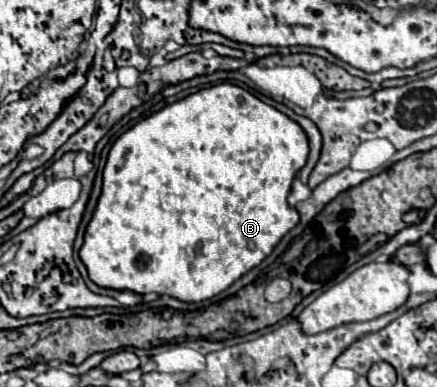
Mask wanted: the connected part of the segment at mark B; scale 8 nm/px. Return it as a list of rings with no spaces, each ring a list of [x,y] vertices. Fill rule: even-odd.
[[[217,84],[211,88],[203,88],[195,94],[189,94],[159,112],[151,114],[149,118],[137,122],[133,128],[123,132],[111,146],[107,164],[103,168],[103,186],[101,196],[95,206],[93,218],[85,230],[85,240],[79,250],[79,258],[87,266],[89,278],[103,288],[113,290],[131,290],[137,294],[167,294],[181,302],[203,302],[209,300],[223,290],[227,290],[237,278],[241,278],[245,272],[261,264],[271,250],[277,246],[277,242],[297,226],[299,212],[287,204],[287,196],[291,190],[291,182],[297,176],[299,168],[307,162],[307,136],[303,136],[303,130],[299,124],[295,124],[289,116],[275,110],[273,106],[261,102],[247,90],[235,86],[235,84]]]

